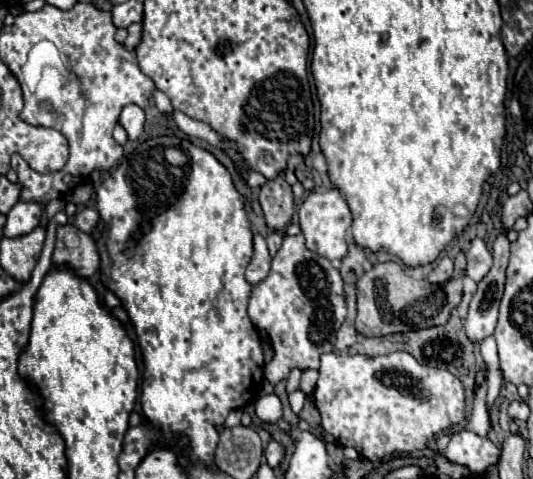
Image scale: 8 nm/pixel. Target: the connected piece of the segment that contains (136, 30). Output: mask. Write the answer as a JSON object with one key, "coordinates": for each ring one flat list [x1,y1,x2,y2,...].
{"coordinates":[[132,23,130,27,128,27,128,39,126,39,126,47,128,49,134,49,136,45,138,45,138,41,140,41,140,33,142,33,142,25,140,23]]}

